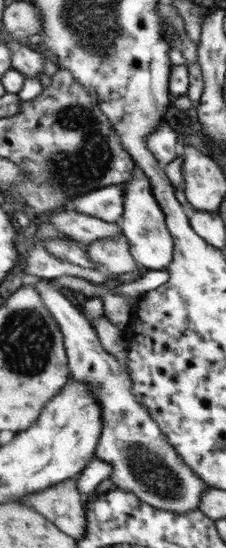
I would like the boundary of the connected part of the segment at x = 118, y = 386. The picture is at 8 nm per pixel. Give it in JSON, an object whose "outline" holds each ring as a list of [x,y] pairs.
{"outline":[[[42,279],[36,283],[35,288],[59,321],[65,335],[73,375],[70,382],[86,384],[92,388],[95,398],[102,406],[102,435],[96,444],[94,458],[112,465],[113,472],[108,480],[116,489],[134,494],[139,501],[155,509],[176,514],[198,510],[201,493],[209,487],[175,452],[174,446],[167,441],[157,422],[136,398],[136,394],[132,392],[132,377],[125,363],[103,348],[94,328],[84,317],[81,306],[66,299],[60,293],[60,287]]]}

